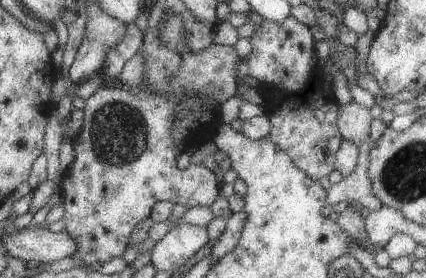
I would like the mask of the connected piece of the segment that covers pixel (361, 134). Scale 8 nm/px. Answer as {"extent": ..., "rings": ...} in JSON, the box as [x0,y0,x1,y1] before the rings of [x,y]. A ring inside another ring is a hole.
{"extent":[337,102,372,146],"rings":[[[355,102],[341,105],[338,111],[337,126],[345,141],[359,146],[368,140],[372,116],[370,110]]]}

